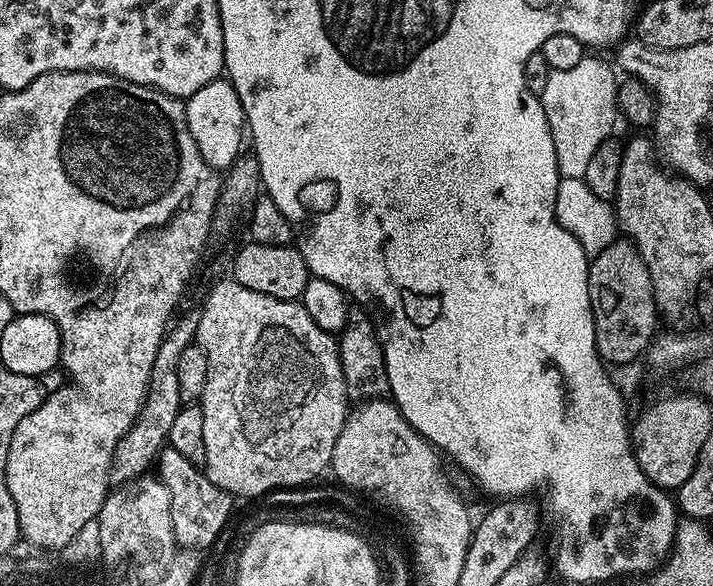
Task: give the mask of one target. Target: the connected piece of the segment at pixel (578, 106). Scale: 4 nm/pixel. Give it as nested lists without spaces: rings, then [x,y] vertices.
[[[594,54],[585,55],[573,69],[552,70],[541,96],[547,122],[550,123],[551,137],[554,139],[555,154],[562,178],[583,179],[591,155],[601,142],[613,135],[612,130],[616,120],[618,121],[617,73],[610,62],[609,65],[592,55]]]

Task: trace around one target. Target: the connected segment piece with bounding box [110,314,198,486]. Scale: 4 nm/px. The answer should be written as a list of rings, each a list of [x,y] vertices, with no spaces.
[[[198,315],[179,316],[175,317],[174,323],[165,331],[162,342],[158,346],[158,354],[154,354],[154,370],[150,370],[150,386],[142,410],[130,426],[128,433],[118,442],[112,455],[110,480],[113,485],[119,486],[130,480],[137,480],[139,476],[145,475],[151,469],[148,468],[151,464],[153,467],[154,461],[159,457],[160,449],[165,447],[170,426],[182,407],[178,390],[178,354],[182,354],[186,346],[194,343]]]

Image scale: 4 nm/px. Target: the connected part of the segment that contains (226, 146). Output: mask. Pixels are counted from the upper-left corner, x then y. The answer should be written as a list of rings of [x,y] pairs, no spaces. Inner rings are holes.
[[[221,78],[202,86],[192,96],[187,97],[184,113],[190,134],[194,134],[194,142],[198,142],[198,150],[202,158],[211,168],[226,170],[236,157],[241,155],[240,139],[246,136],[246,121],[242,102],[234,90],[232,81]]]

